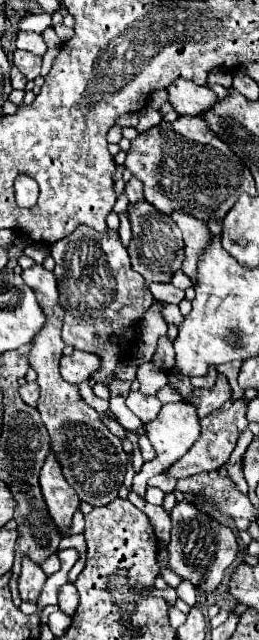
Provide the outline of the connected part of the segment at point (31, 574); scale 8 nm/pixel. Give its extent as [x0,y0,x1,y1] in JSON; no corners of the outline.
[19,555,47,601]

